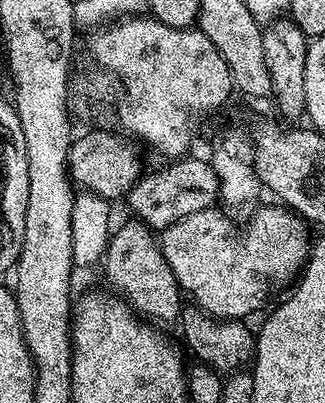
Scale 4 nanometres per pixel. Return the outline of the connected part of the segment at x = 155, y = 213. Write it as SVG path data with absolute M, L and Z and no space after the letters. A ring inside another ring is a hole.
M176 158L165 168L157 172L141 175L127 194L126 203L135 219L145 223L153 230L163 230L174 222L186 218L190 214L198 214L202 210L213 207L220 194L220 183L211 163L204 160L188 160Z

